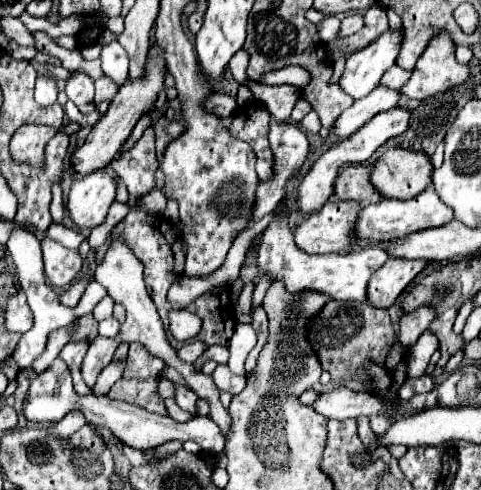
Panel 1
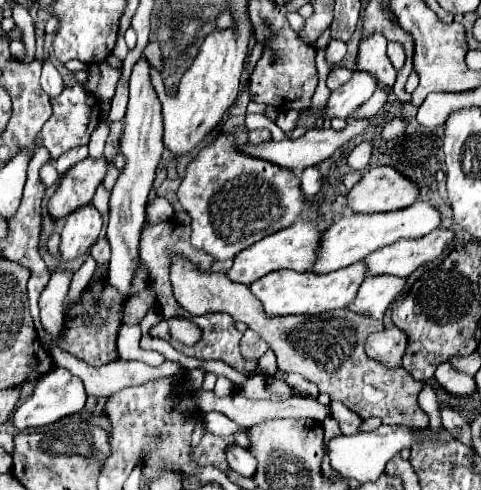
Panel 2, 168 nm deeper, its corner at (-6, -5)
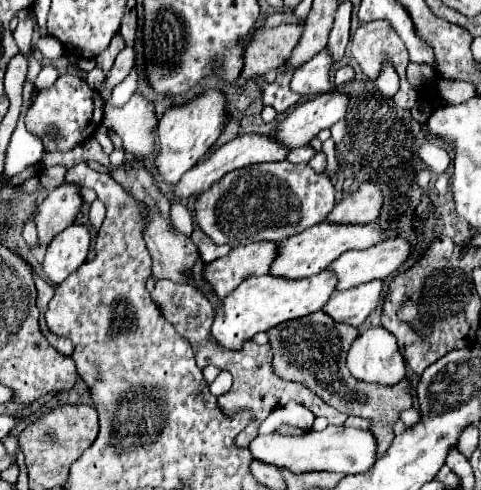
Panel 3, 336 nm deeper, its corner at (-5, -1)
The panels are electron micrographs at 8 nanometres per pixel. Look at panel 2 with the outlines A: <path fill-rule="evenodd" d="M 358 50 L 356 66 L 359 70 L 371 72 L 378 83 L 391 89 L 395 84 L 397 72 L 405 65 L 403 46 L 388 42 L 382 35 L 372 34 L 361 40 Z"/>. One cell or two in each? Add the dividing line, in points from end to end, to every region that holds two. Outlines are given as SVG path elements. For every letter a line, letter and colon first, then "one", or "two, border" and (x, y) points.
A: two, border (388, 42), (386, 44), (386, 56), (397, 71)

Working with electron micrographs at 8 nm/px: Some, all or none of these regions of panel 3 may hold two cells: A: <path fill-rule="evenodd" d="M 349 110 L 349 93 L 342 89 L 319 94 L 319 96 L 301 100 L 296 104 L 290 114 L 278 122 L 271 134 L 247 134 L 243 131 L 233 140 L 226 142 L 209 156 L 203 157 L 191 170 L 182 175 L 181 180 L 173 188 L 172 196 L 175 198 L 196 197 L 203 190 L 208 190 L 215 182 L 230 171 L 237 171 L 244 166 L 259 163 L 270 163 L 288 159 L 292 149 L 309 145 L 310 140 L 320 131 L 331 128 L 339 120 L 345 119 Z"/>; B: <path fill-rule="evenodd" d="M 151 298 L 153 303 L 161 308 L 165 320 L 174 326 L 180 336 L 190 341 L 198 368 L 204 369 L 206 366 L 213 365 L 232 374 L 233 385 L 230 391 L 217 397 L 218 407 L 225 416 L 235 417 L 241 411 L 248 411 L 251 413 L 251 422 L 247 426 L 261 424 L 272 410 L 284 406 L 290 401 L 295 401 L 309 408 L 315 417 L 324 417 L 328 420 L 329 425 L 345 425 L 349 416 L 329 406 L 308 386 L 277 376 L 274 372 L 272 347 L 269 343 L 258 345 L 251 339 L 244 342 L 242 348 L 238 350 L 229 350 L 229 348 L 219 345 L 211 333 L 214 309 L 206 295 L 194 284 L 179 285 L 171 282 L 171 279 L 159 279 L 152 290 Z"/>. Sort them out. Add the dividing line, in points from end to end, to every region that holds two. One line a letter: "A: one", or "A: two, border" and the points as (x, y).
A: two, border (270, 134), (276, 136), (291, 149)
B: one

